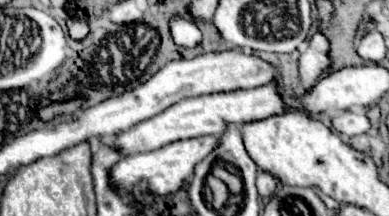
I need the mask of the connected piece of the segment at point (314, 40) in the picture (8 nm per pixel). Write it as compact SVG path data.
M316 32L310 36L308 44L304 46L300 58L298 58L298 70L304 90L312 90L314 82L322 78L322 74L328 74L332 70L332 58L330 58L330 40L324 32Z

